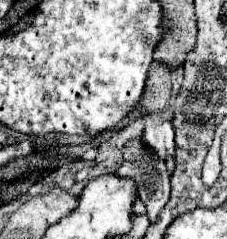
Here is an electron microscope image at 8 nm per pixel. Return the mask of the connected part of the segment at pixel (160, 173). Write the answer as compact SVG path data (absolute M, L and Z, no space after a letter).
M132 141L124 149L124 163L116 169L116 173L138 181L140 201L148 209L150 223L156 223L160 211L170 199L170 175L166 171L166 163L146 155L142 141Z

